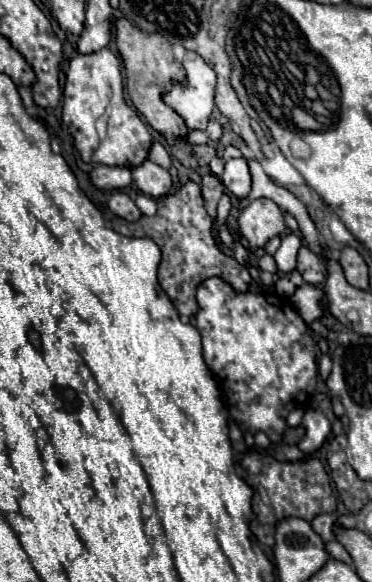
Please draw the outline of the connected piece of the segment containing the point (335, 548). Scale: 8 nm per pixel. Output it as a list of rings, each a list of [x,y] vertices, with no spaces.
[[[329,542],[329,544],[327,544],[327,552],[329,552],[335,560],[341,560],[341,562],[345,562],[345,564],[353,564],[349,552],[343,548],[341,542]]]

